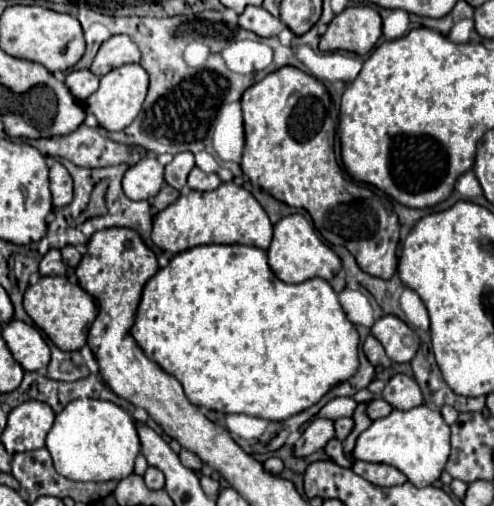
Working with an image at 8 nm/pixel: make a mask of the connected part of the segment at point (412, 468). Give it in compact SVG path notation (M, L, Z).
M417 406L407 412L393 410L389 416L375 420L359 438L353 450L355 460L389 464L401 470L417 488L429 486L439 480L449 458L449 426L439 410Z

